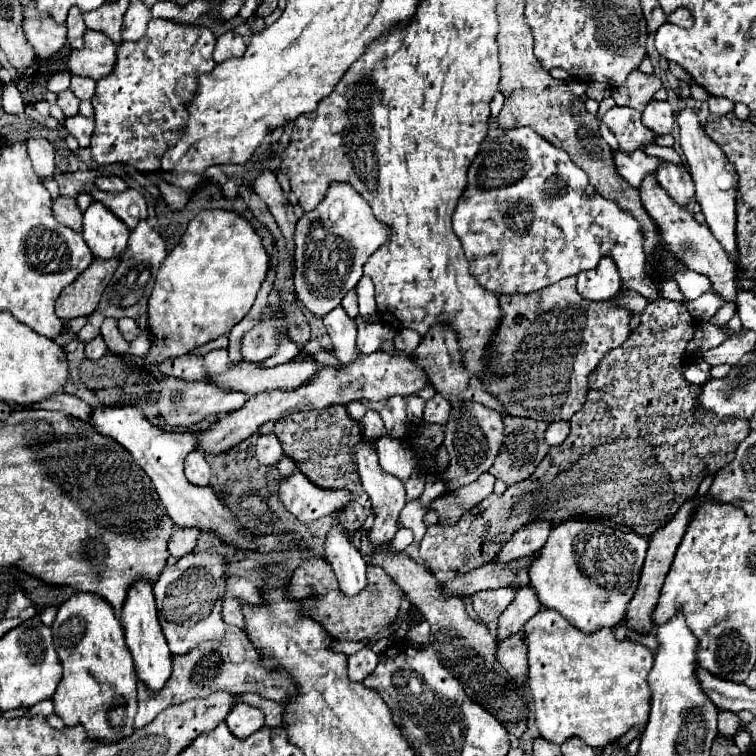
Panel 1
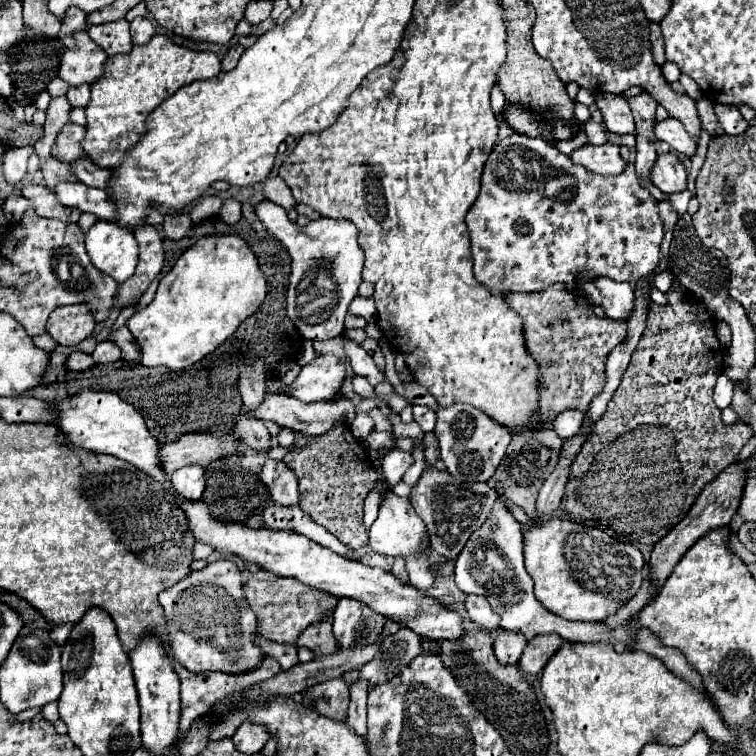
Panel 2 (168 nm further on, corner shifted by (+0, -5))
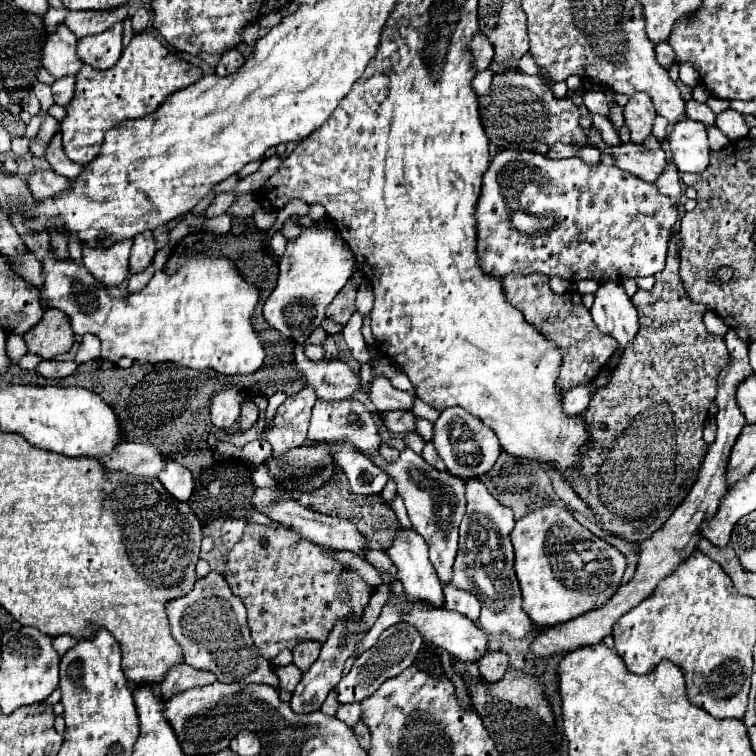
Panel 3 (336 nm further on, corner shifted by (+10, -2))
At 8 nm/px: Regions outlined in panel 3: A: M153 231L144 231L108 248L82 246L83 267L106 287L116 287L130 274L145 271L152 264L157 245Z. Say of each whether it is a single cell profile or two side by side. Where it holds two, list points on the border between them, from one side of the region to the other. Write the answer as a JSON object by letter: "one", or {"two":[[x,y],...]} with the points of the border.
{"A":{"two":[[133,239],[128,256],[128,269],[130,273]]}}

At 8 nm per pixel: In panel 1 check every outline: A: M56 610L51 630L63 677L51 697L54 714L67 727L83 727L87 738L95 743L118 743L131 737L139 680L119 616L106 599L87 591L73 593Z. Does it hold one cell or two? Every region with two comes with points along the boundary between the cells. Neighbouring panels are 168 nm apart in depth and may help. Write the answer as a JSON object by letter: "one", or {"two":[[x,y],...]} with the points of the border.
{"A":"one"}

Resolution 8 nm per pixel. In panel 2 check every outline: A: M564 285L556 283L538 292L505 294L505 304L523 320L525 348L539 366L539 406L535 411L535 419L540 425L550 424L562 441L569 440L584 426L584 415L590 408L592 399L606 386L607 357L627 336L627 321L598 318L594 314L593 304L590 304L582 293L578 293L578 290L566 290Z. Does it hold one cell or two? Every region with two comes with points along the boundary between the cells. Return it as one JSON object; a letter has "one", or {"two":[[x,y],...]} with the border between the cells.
{"A":{"two":[[583,415],[574,409],[566,409],[549,423]]}}

